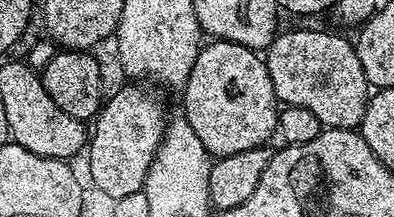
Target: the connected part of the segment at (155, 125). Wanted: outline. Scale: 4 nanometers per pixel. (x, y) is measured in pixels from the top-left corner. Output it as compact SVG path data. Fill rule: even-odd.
M140 84L124 85L103 103L95 119L94 134L86 150L88 170L93 184L109 200L130 196L144 182L164 138L168 115L161 100L146 89Z

